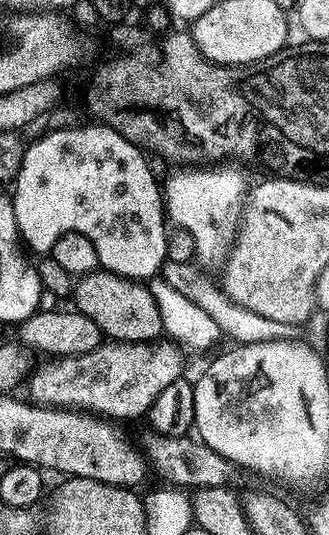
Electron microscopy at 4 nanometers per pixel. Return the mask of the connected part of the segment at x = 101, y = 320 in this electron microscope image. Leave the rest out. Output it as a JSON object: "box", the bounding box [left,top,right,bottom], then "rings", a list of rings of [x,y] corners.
{"box":[75,271,162,341],"rings":[[[95,271],[86,273],[75,282],[75,308],[94,320],[100,331],[114,341],[152,341],[162,332],[161,316],[147,284],[136,279],[119,277],[116,273]]]}

